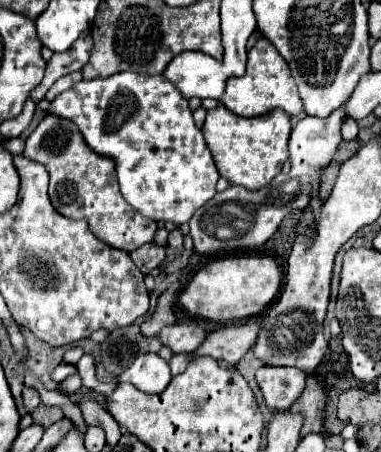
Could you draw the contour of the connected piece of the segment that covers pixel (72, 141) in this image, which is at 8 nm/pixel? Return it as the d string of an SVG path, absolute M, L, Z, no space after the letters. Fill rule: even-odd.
M47 115L27 137L25 141L25 157L39 161L51 175L49 197L53 207L69 219L85 219L89 223L91 233L107 243L109 247L121 249L125 253L133 253L145 243L151 243L157 231L157 223L153 219L145 219L137 215L125 199L121 199L121 191L117 191L117 175L113 161L97 155L83 139L81 131L71 119L57 119L57 115Z

